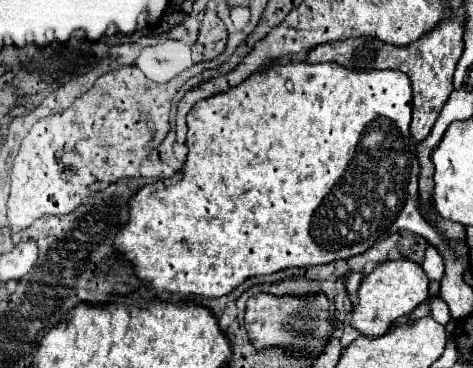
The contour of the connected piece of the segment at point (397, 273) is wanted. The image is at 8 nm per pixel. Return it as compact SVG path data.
M408 258L386 260L378 264L370 274L364 276L358 292L360 302L354 308L354 316L352 316L352 326L358 328L364 336L380 336L398 318L410 314L416 306L426 302L430 296L428 290L430 290L430 280L426 278L424 270L416 262Z

